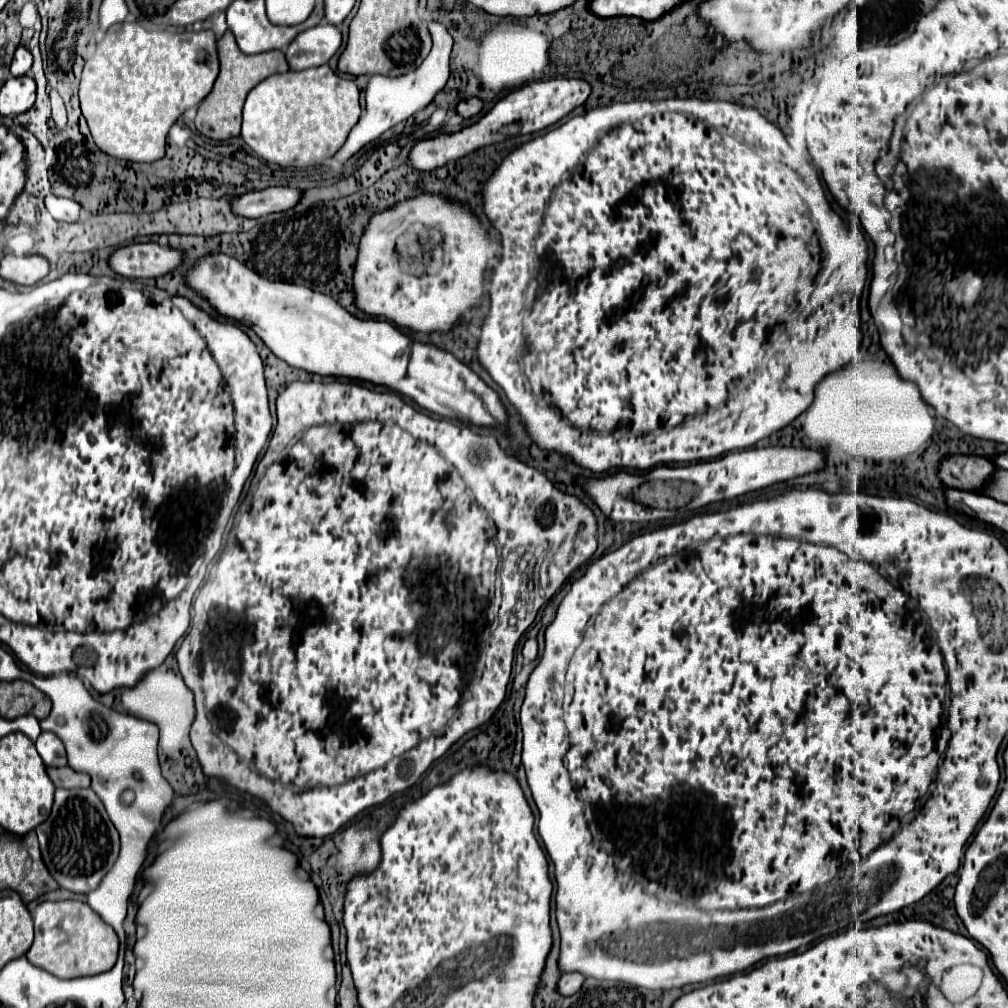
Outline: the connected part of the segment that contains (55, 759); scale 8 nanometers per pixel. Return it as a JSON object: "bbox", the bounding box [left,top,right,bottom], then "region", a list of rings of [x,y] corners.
{"bbox":[35,732,67,766],"region":[[[41,732],[35,746],[37,746],[37,752],[41,754],[41,758],[47,766],[65,766],[67,764],[65,748],[63,748],[63,742],[59,740],[57,734]]]}

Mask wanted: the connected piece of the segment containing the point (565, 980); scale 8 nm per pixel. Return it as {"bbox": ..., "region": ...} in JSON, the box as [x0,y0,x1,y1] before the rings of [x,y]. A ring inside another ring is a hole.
{"bbox":[557,972,585,996],"region":[[[569,972],[569,974],[563,974],[561,980],[559,980],[559,986],[557,990],[563,994],[563,996],[571,996],[573,992],[577,992],[585,982],[585,976],[579,974],[579,972]]]}

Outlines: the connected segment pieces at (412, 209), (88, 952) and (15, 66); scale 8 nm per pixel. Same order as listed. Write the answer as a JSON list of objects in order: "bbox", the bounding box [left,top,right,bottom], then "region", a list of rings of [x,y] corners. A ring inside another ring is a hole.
[{"bbox":[353,196,500,332],"region":[[[417,196],[417,200],[405,200],[405,204],[397,204],[397,208],[389,208],[373,216],[365,236],[361,238],[357,268],[353,274],[355,304],[371,316],[389,318],[405,328],[421,332],[452,330],[462,321],[465,310],[479,306],[485,268],[496,260],[499,243],[500,237],[491,238],[463,204],[449,204],[449,200],[437,200],[437,196]],[[413,222],[439,226],[443,234],[443,268],[439,274],[423,274],[417,278],[399,268],[395,240]]]},{"bbox":[25,902,119,978],"region":[[[41,902],[35,908],[35,942],[25,954],[31,964],[47,970],[57,978],[79,978],[107,972],[117,962],[119,938],[85,902]]]},{"bbox":[11,46,33,78],"region":[[[19,46],[17,52],[15,52],[15,56],[13,56],[13,62],[11,62],[11,74],[15,78],[21,78],[21,76],[25,76],[31,70],[31,64],[33,64],[31,52],[27,48]]]}]

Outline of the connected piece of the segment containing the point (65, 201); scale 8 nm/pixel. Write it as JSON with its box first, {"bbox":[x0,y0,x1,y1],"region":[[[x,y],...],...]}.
{"bbox":[45,194,81,222],"region":[[[49,194],[45,198],[45,206],[49,214],[59,222],[73,222],[73,220],[79,220],[81,216],[81,206],[69,198],[59,198],[59,196]]]}

